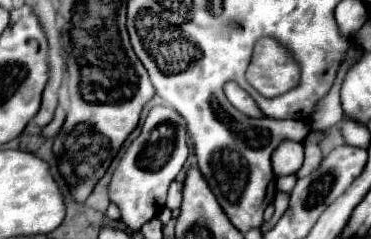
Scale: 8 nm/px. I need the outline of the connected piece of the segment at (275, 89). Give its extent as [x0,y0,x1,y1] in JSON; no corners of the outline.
[246,38,300,98]

